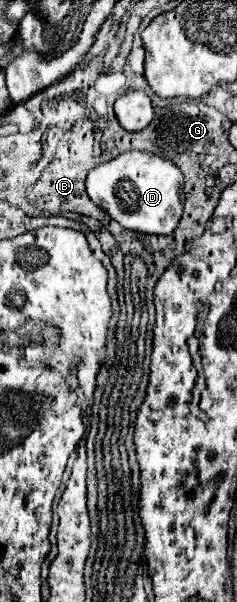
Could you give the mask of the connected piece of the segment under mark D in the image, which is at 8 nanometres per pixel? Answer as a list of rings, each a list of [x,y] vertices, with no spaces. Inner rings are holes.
[[[127,151],[93,169],[87,175],[85,185],[91,201],[109,213],[121,227],[139,233],[169,235],[177,229],[183,215],[181,181],[183,173],[173,161],[145,151]]]

